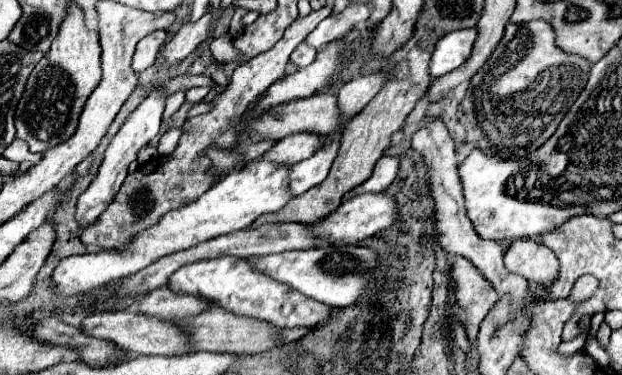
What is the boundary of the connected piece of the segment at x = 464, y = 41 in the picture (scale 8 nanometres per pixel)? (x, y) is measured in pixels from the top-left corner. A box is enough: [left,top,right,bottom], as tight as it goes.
[430,28,478,80]

